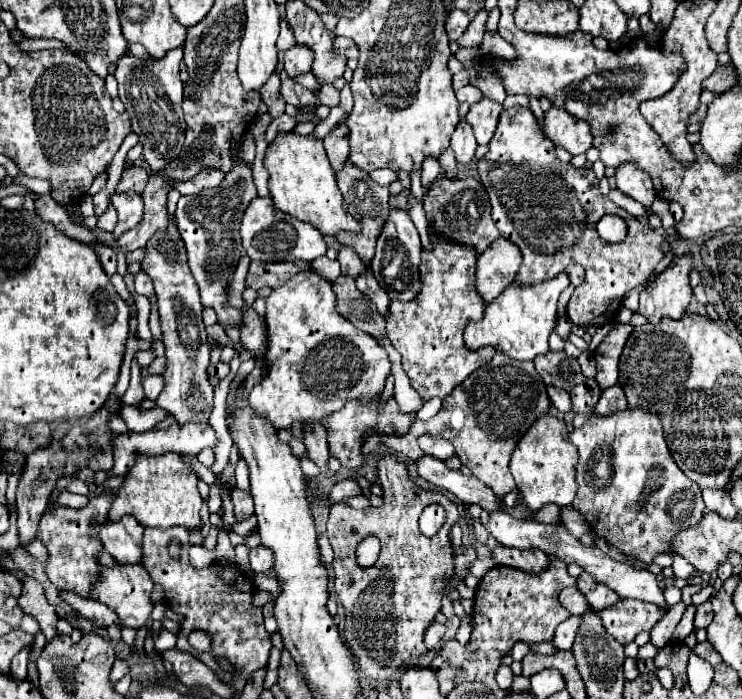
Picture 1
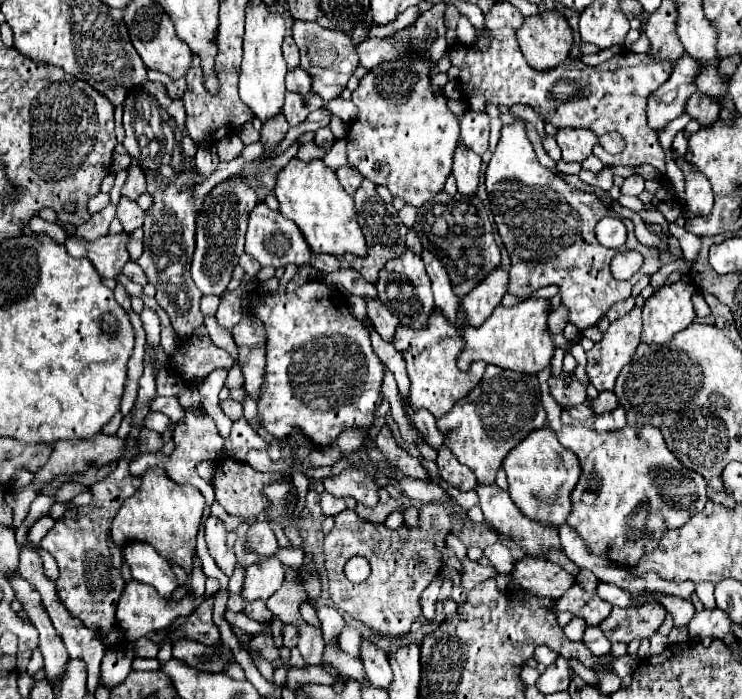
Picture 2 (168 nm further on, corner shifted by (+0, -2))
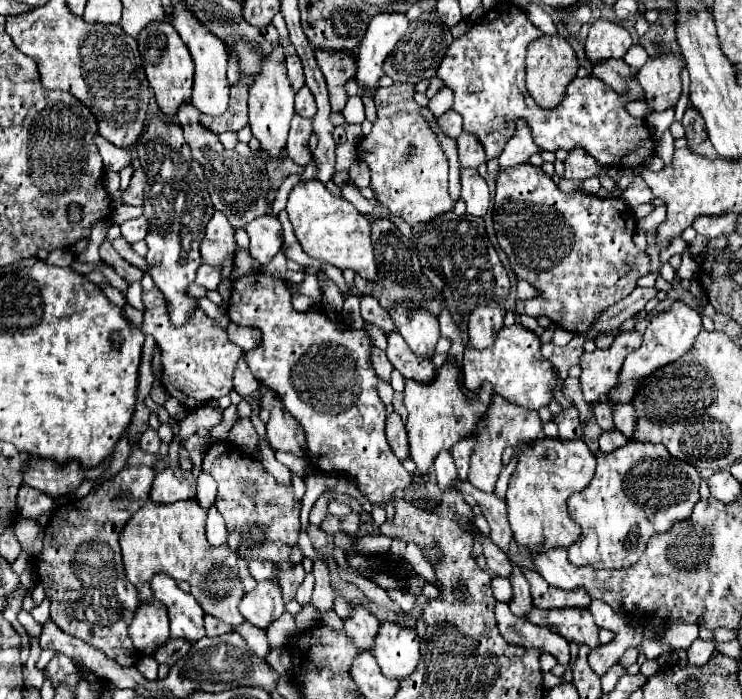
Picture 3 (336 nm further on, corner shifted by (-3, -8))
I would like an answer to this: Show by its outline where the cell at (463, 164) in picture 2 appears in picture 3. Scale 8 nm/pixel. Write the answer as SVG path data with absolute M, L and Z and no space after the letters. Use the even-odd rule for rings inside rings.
M477 169L461 171L461 199L467 205L467 213L483 217L489 209L489 189Z

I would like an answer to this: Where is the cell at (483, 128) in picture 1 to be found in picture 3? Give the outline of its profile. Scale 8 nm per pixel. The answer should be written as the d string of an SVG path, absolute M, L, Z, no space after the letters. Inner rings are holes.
M463 131L463 133L457 137L457 147L459 147L461 167L473 167L473 169L477 169L477 167L479 167L481 163L485 163L485 159L487 159L481 141L479 141L473 133Z

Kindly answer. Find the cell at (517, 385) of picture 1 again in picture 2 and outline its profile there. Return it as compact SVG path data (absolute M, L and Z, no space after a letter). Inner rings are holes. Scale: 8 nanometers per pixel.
M486 367L486 373L482 381L476 385L476 389L470 391L462 401L454 405L454 409L438 419L438 429L446 429L446 447L452 449L452 453L458 457L458 461L472 469L472 473L478 479L478 485L492 485L496 479L496 471L500 469L506 453L516 447L526 435L530 435L534 429L544 427L546 423L546 411L540 401L540 385L536 375L506 371L500 367Z

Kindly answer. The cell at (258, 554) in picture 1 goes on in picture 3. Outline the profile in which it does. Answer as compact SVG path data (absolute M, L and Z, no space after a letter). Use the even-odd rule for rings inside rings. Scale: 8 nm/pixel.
M271 579L257 581L255 589L243 595L239 611L245 617L245 621L263 629L269 627L285 611L281 585Z

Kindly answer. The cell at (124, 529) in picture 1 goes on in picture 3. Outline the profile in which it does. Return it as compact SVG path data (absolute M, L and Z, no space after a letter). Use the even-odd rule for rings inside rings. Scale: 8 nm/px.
M157 573L149 585L153 589L153 597L161 601L169 611L171 637L183 637L191 643L205 637L203 609L197 605L193 595L183 593L177 587L177 581L167 573Z

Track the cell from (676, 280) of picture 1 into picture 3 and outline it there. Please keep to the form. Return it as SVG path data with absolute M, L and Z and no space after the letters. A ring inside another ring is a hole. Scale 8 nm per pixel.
M681 299L673 301L667 311L657 313L651 319L649 327L645 329L643 345L625 359L623 369L621 369L621 385L617 385L617 389L613 389L613 393L609 397L615 403L631 403L633 389L637 389L637 385L641 385L643 377L653 373L653 369L659 369L667 363L673 363L681 355L685 355L693 347L693 341L695 341L695 337L699 335L701 329L703 329L701 327L701 315L695 309L691 309L685 301L681 301Z

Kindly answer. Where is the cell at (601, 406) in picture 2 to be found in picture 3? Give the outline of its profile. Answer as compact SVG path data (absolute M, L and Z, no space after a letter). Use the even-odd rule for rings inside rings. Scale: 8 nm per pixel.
M607 399L611 411L613 411L613 425L617 429L621 429L621 433L627 435L627 439L631 439L633 435L633 425L635 425L635 413L633 413L633 407L627 405L627 403L613 403L611 399Z

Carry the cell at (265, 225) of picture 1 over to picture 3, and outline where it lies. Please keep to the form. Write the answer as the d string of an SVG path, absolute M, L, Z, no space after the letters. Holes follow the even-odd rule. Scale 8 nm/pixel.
M263 215L255 221L251 221L245 227L249 239L251 239L251 257L255 261L259 261L261 265L267 265L279 251L283 245L283 229L281 223L275 215Z

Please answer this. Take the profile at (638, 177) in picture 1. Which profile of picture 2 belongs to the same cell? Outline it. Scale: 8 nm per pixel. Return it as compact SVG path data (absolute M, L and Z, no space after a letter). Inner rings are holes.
M630 175L620 187L622 195L640 195L644 191L644 179L640 175Z

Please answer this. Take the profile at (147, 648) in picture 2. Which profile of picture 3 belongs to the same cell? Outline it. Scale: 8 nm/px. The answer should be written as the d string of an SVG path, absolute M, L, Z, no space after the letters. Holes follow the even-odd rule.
M167 639L159 649L155 649L153 657L157 663L175 665L189 651L189 647L191 647L191 643L185 639Z

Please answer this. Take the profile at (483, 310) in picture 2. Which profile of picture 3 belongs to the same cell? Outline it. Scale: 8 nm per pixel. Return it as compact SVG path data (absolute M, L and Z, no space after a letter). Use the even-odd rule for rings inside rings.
M491 303L485 307L475 307L469 315L469 343L473 347L489 347L493 343L495 329L503 327L505 307L501 303Z

